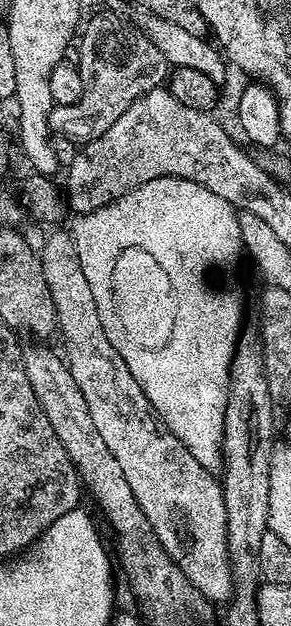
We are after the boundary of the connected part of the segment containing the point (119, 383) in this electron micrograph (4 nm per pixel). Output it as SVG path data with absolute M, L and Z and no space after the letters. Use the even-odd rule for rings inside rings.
M63 230L52 231L55 233L44 242L39 252L39 261L45 270L45 282L49 286L49 294L53 294L53 306L57 310L57 336L58 339L63 339L61 352L67 369L73 374L73 382L77 382L85 398L85 406L89 406L93 426L97 426L97 434L101 434L105 446L109 446L114 458L120 463L121 472L162 548L178 563L185 578L189 578L189 582L193 582L193 586L201 590L205 599L212 602L230 601L233 585L227 553L227 519L222 483L212 469L201 466L199 458L189 454L187 447L164 426L153 410L149 398L145 398L145 390L141 390L137 378L133 378L129 366L125 366L125 358L121 358L118 350L108 342L99 299L93 294L93 286L89 286L85 272L81 270L75 240L70 231L59 231ZM183 524L187 527L188 540L184 548Z

